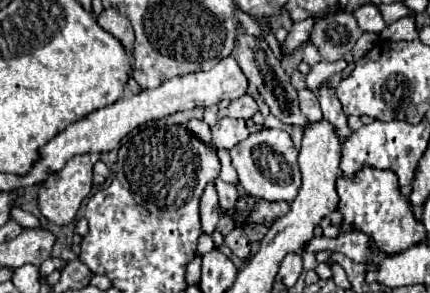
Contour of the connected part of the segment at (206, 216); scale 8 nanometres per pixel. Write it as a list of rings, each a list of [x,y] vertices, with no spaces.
[[[209,183],[201,197],[201,229],[203,233],[211,235],[219,221],[219,205],[217,205],[217,191],[215,185]]]

